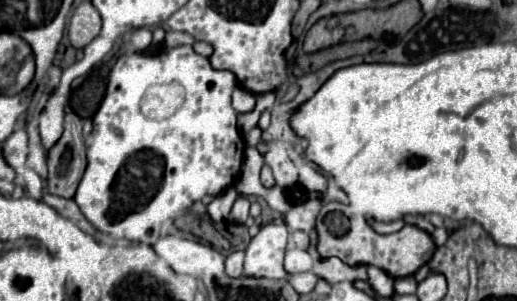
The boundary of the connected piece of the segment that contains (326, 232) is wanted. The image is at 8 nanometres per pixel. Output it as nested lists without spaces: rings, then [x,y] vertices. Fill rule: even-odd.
[[[333,202],[331,206],[325,206],[317,218],[317,252],[321,258],[337,256],[349,266],[371,264],[385,270],[393,278],[403,278],[403,276],[413,276],[423,264],[431,260],[435,252],[435,244],[427,232],[415,226],[403,226],[403,230],[395,234],[381,236],[367,226],[365,218],[345,218],[343,206]],[[327,214],[333,214],[333,218],[327,220]]]

